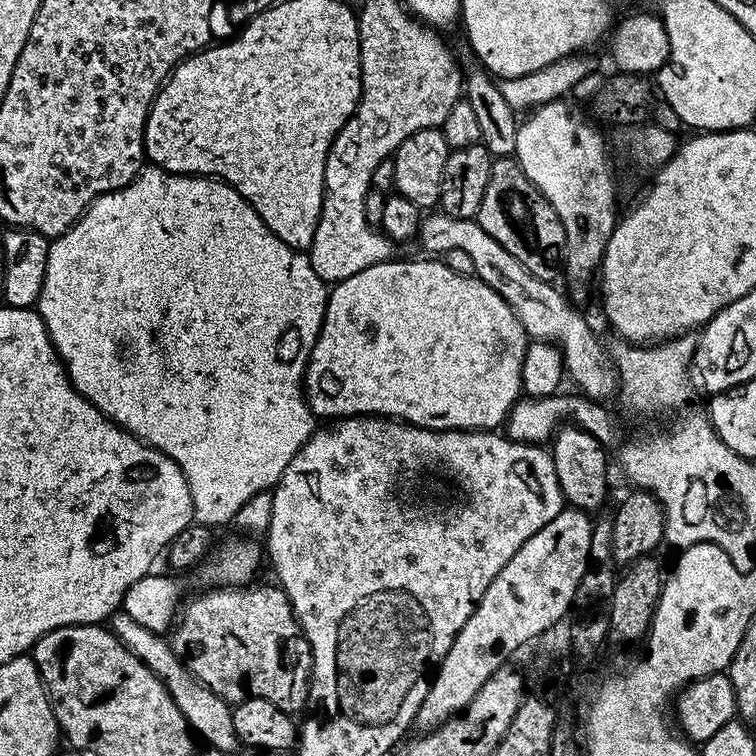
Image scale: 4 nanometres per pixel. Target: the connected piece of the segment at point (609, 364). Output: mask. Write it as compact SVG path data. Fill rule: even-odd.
M432 215L436 216L420 221L418 244L428 251L425 253L443 254L450 250L463 250L470 254L470 258L474 258L476 279L493 288L508 303L510 310L514 310L529 341L544 340L547 344L555 344L564 356L563 371L568 371L569 378L580 387L577 389L590 400L607 401L607 396L611 392L613 395L618 388L613 357L600 345L587 318L555 288L557 285L530 274L530 270L526 270L526 266L522 266L522 262L518 262L518 258L514 258L514 254L510 254L502 242L494 242L494 238L482 230L479 220Z

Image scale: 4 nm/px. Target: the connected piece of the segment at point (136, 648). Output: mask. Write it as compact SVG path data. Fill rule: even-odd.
M117 610L110 617L110 631L164 683L170 698L174 698L178 710L182 710L188 727L199 739L201 736L210 747L217 748L220 752L232 752L238 747L238 739L232 725L233 709L229 701L214 694L214 690L210 690L198 678L194 678L194 674L184 665L183 659L174 654L171 643L161 633L146 630L146 626L134 622L134 618L130 618L130 614L123 610Z

